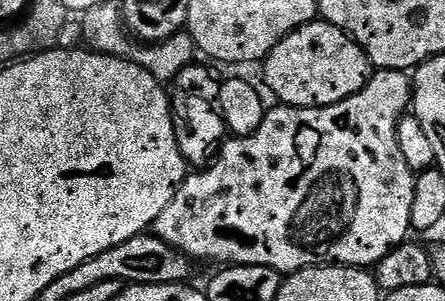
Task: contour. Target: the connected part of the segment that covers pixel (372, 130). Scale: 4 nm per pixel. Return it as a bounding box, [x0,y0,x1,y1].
[152,69,415,275]

